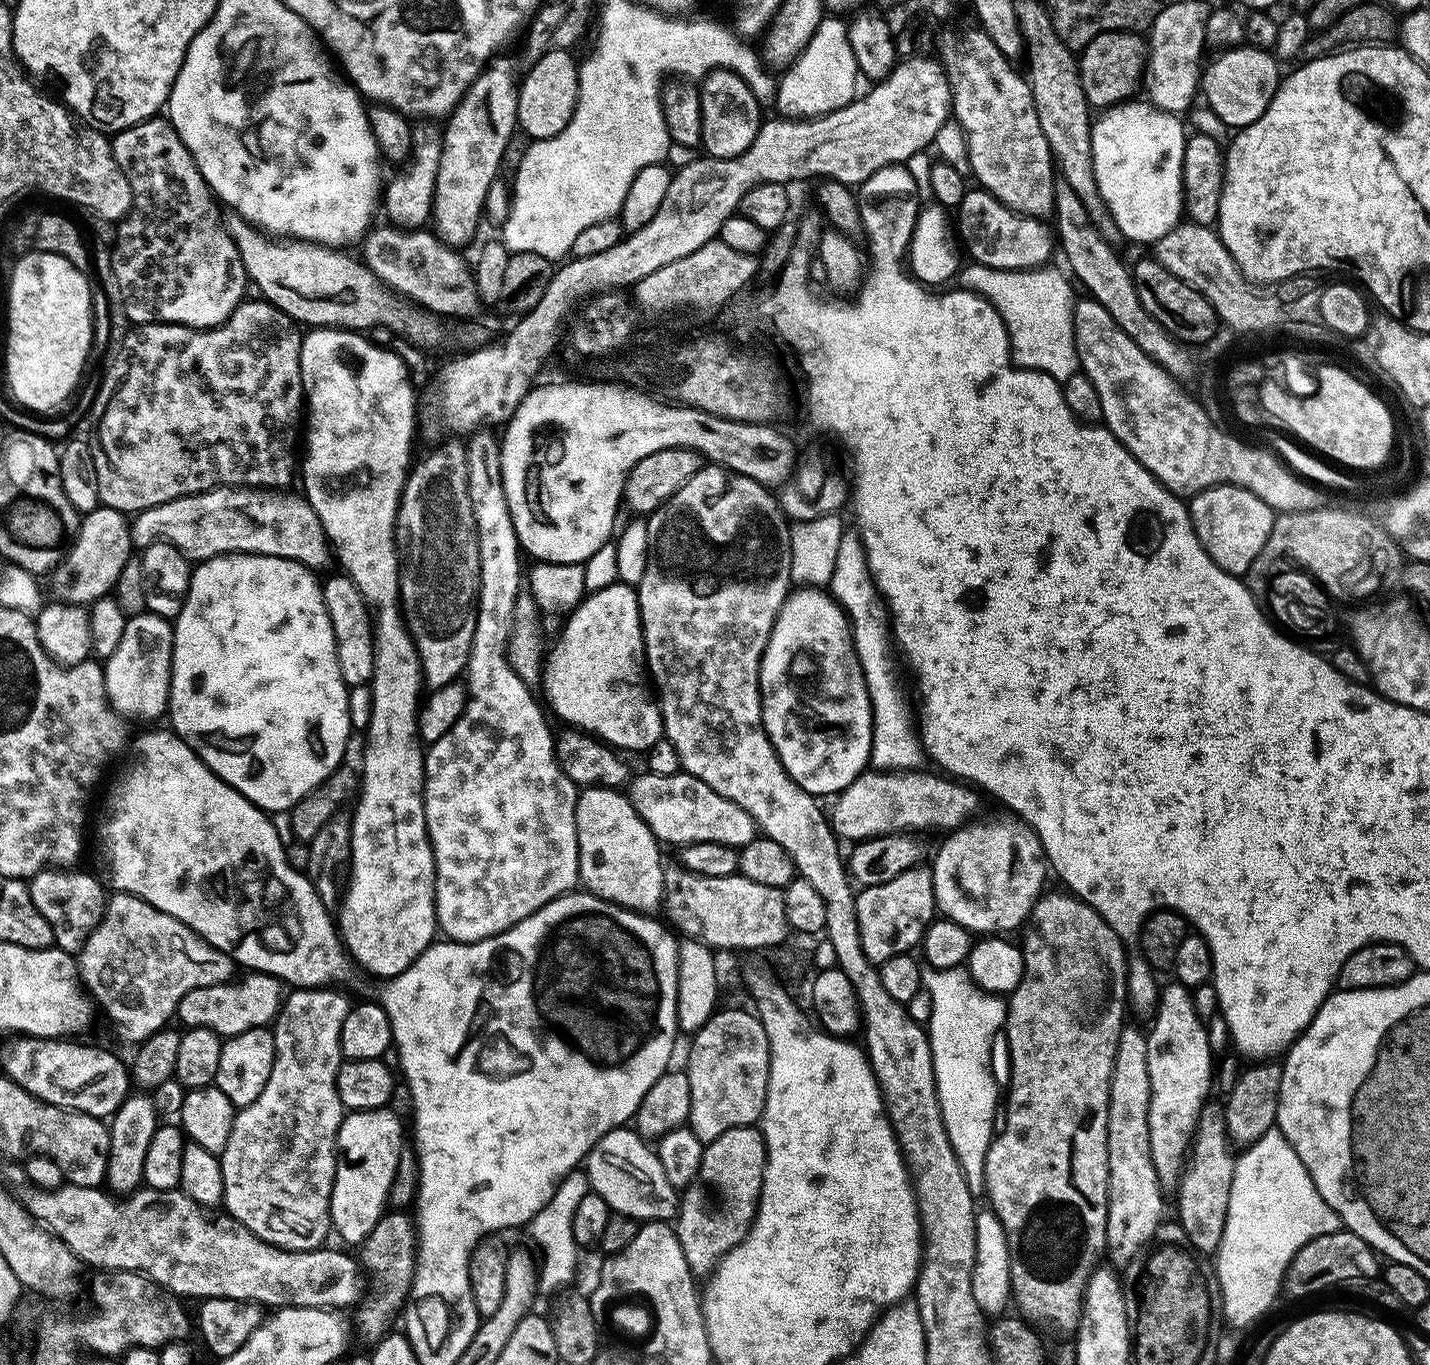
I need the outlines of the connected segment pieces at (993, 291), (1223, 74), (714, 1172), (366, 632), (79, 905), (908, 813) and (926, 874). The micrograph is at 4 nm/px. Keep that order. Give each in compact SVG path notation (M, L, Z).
M975 262L969 263L969 265L970 266L968 269L965 267L963 271L959 273L958 280L961 280L961 282L964 283L961 285L963 285L967 291L976 293L977 297L989 300L992 304L992 309L994 309L1002 318L1002 322L1008 331L1008 346L1010 349L1011 363L1020 370L1027 370L1029 372L1044 372L1049 378L1057 382L1069 380L1071 376L1077 375L1078 369L1080 368L1080 359L1076 353L1076 339L1074 338L1074 326L1072 325L1074 295L1072 296L1072 288L1068 285L1069 277L1067 275L1064 277L1058 269L1050 268L1051 266L1039 266L1036 268L1029 268L1027 270L1005 270L1003 268L985 268L983 264L978 264Z
M1241 46L1231 48L1221 53L1212 70L1203 75L1202 94L1208 99L1212 112L1224 124L1229 124L1232 130L1239 130L1258 122L1270 106L1277 88L1280 87L1282 71L1276 65L1271 51L1263 52L1257 48Z
M756 1126L726 1130L726 1134L705 1147L700 1174L683 1189L674 1220L676 1236L693 1273L711 1273L731 1248L748 1237L756 1211L760 1209L767 1160L764 1133Z
M347 574L332 576L323 581L324 601L330 614L336 653L340 662L340 673L345 684L368 684L372 679L376 658L376 637L374 635L374 616L370 605L358 586Z
M49 866L31 877L28 889L34 906L38 906L38 914L50 922L55 947L69 954L78 954L104 917L106 895L104 896L103 886L90 873L72 871L76 870Z
M865 770L865 771L861 772L860 777L858 779L856 779L854 781L854 783L850 785L850 787L844 789L843 792L839 793L839 795L837 795L835 797L836 805L833 806L832 812L830 811L830 823L832 825L832 831L836 833L837 837L839 837L839 839L841 841L852 840L851 842L859 842L861 840L870 840L870 839L872 839L873 836L891 836L893 834L908 834L908 833L911 833L913 830L920 830L920 829L916 829L916 828L948 828L948 829L944 829L944 830L955 830L955 829L969 823L969 821L971 821L973 819L973 817L975 817L977 815L977 813L975 814L977 789L975 787L969 786L967 783L957 782L955 779L949 778L947 775L944 775L944 774L939 774L940 776L935 776L935 774L932 772L872 772L872 771L873 770Z
M917 866L898 874L898 878L890 878L890 882L861 887L855 905L861 948L872 964L878 966L886 958L894 958L894 954L911 953L912 947L923 941L938 912L932 873L927 867Z

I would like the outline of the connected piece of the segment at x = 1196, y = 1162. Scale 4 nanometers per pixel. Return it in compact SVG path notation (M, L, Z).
M1209 1103L1200 1111L1200 1121L1192 1138L1190 1159L1183 1169L1184 1177L1180 1180L1180 1197L1176 1200L1184 1236L1200 1252L1215 1254L1220 1251L1230 1206L1230 1186L1236 1169L1234 1155L1228 1148L1230 1141L1224 1131L1223 1107L1219 1103Z

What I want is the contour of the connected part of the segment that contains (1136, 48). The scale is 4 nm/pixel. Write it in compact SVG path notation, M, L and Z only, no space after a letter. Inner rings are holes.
M1103 32L1094 38L1078 56L1080 82L1089 105L1103 110L1127 101L1136 87L1140 88L1146 76L1149 45L1143 35L1135 32Z

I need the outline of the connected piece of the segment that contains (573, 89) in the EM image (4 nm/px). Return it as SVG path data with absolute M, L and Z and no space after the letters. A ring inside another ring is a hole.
M564 49L551 51L532 64L517 91L517 123L531 139L548 140L565 129L573 116L579 96L579 67L572 54Z

